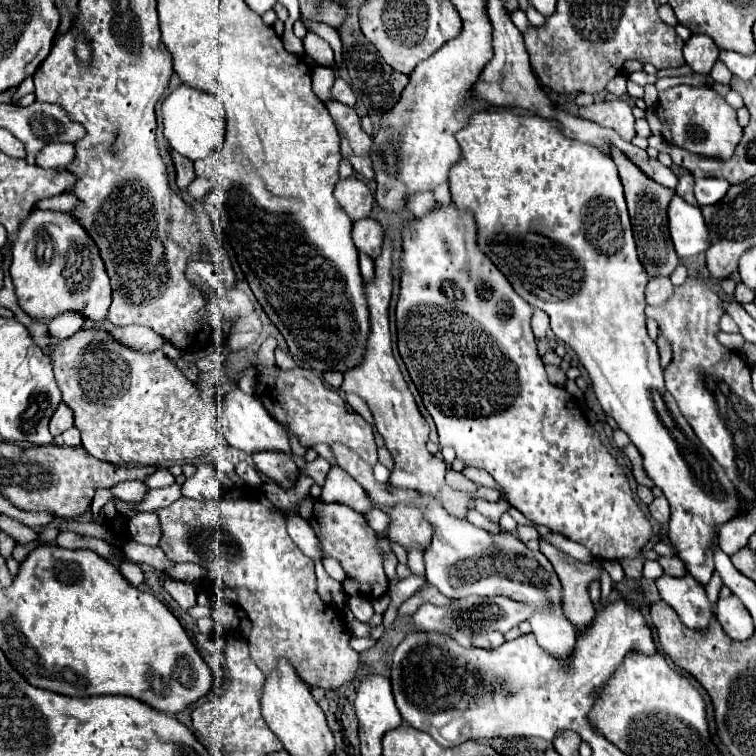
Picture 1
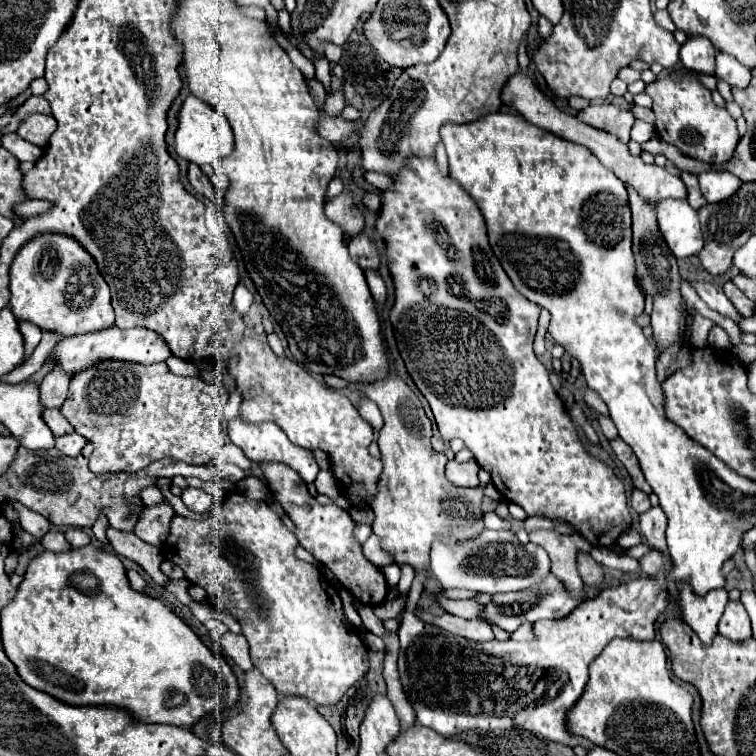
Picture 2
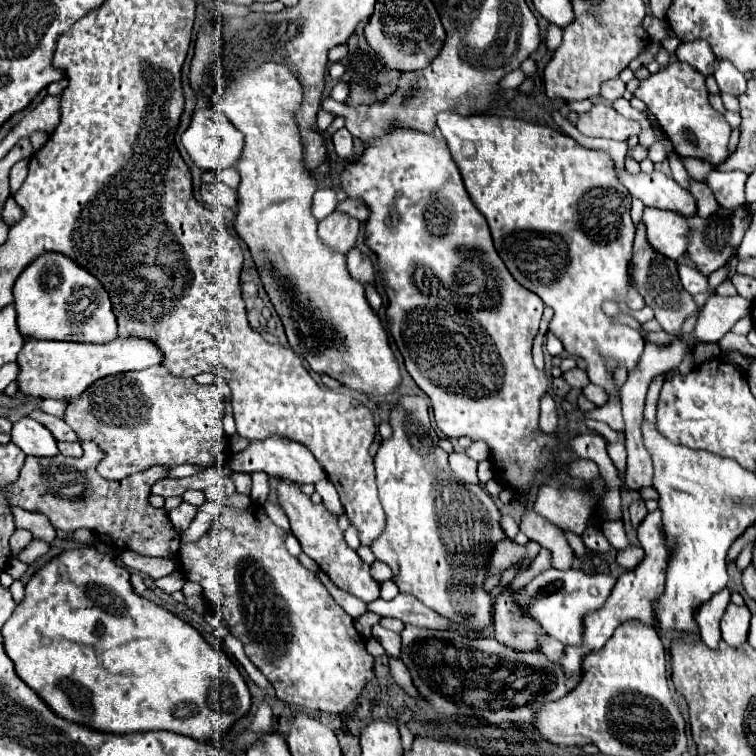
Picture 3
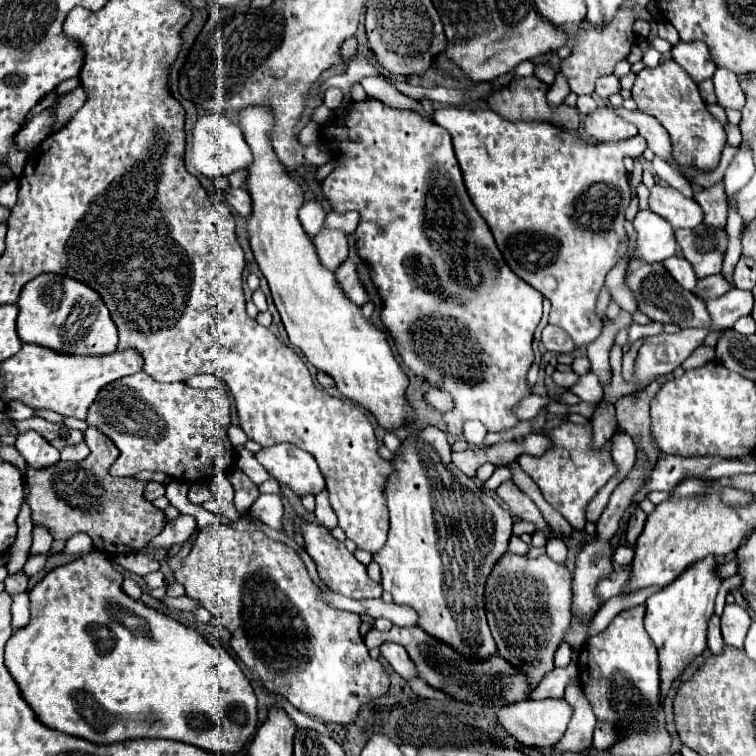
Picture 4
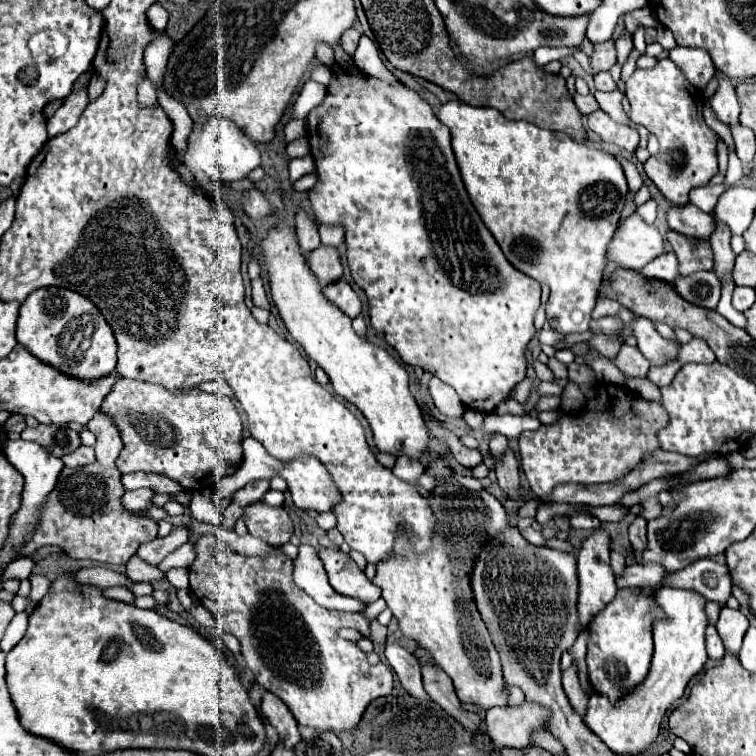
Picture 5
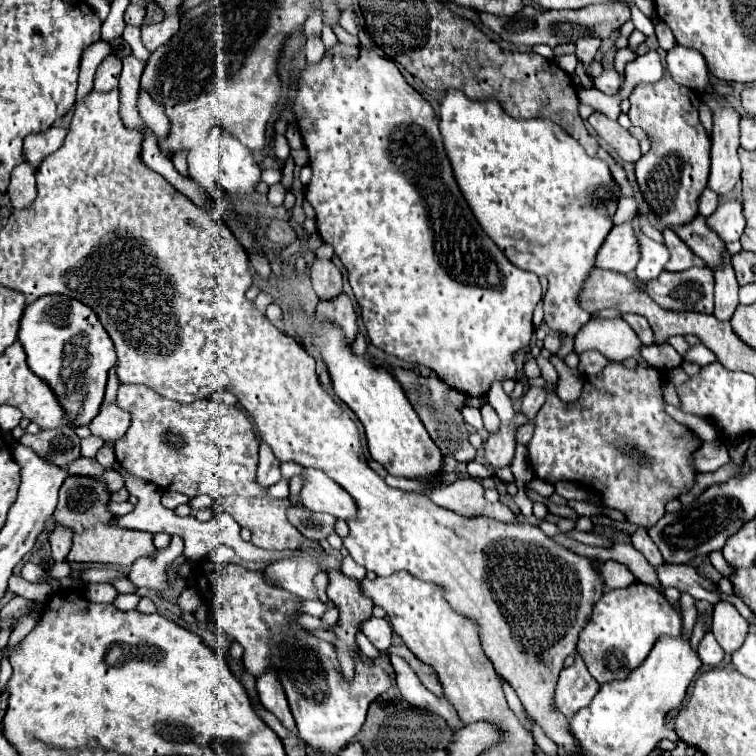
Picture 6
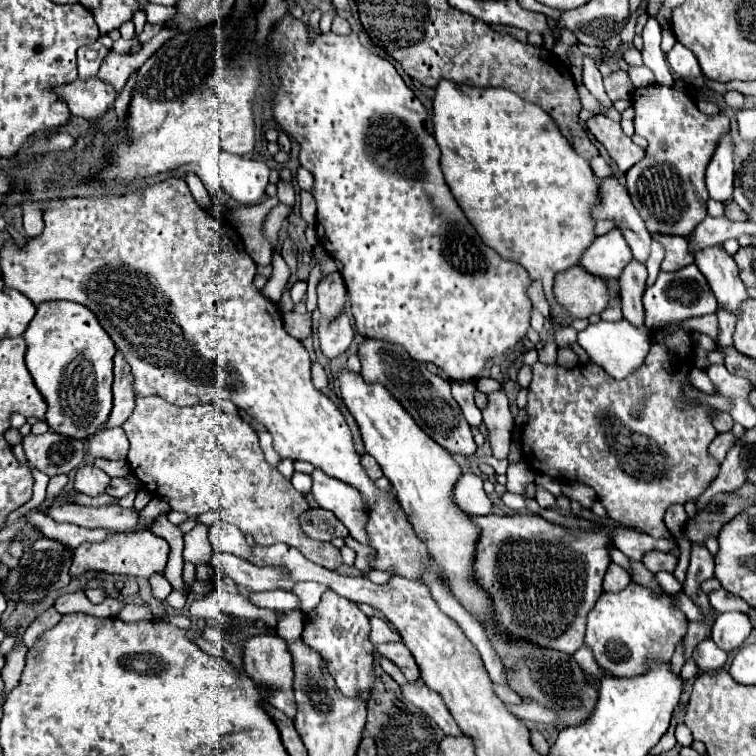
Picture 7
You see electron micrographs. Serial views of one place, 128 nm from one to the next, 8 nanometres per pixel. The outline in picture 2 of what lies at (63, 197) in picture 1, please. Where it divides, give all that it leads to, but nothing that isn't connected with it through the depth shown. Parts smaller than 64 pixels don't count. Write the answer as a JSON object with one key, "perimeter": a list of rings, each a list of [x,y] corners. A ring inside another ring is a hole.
{"perimeter":[[[24,200],[24,202],[16,204],[16,206],[12,208],[12,212],[14,212],[16,216],[20,216],[20,218],[28,218],[28,216],[32,216],[32,214],[42,214],[42,212],[46,212],[48,208],[52,208],[50,202],[44,202],[44,200],[38,200],[38,202],[34,202],[34,200]]]}

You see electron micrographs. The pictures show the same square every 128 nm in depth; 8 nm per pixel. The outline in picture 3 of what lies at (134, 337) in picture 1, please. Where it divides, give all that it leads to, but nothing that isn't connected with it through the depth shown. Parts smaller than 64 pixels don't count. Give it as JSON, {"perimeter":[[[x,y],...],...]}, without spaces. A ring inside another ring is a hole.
{"perimeter":[[[116,338],[108,344],[26,340],[16,358],[16,364],[20,368],[16,384],[22,394],[32,398],[54,398],[70,404],[100,378],[130,370],[144,370],[148,366],[160,364],[160,354],[154,344],[148,344],[148,340],[140,338]]]}

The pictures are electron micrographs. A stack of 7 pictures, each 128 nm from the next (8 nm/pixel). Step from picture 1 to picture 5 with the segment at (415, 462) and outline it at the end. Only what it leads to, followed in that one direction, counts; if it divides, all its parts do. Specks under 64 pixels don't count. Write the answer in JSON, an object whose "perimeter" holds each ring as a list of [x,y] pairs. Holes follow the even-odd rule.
{"perimeter":[[[444,460],[432,462],[426,472],[440,476],[444,482],[432,492],[432,498],[428,500],[428,504],[438,520],[432,548],[426,554],[414,554],[406,532],[402,532],[396,540],[392,558],[384,560],[376,566],[376,576],[372,582],[378,588],[382,588],[382,598],[386,600],[394,618],[398,620],[400,632],[406,638],[414,640],[416,646],[420,644],[420,648],[426,650],[432,656],[432,660],[450,676],[454,690],[458,694],[458,700],[462,704],[470,704],[480,710],[488,710],[492,706],[508,706],[508,690],[506,690],[506,684],[502,678],[500,658],[498,658],[494,644],[490,642],[486,624],[482,622],[480,612],[476,610],[476,604],[472,600],[472,588],[470,588],[470,572],[472,572],[472,564],[474,564],[480,548],[490,540],[490,536],[496,536],[500,532],[500,528],[508,526],[508,516],[504,512],[504,506],[488,490],[478,490],[478,492],[466,490],[466,488],[458,486],[456,480],[448,478],[448,474],[452,470],[446,466]]]}

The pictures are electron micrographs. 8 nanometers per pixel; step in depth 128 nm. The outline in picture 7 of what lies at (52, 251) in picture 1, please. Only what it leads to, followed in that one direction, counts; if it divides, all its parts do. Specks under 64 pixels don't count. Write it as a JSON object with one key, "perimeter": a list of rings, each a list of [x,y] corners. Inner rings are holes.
{"perimeter":[[[44,302],[24,332],[24,340],[28,344],[26,366],[48,404],[46,424],[52,432],[76,440],[96,434],[112,410],[112,358],[116,352],[96,316],[76,302]]]}

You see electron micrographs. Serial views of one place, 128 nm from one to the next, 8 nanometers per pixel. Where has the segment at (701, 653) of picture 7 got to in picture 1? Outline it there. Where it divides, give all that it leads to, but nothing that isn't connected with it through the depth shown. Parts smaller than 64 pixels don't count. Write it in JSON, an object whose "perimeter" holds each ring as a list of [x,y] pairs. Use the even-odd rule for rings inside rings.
{"perimeter":[[[660,576],[656,580],[656,586],[662,600],[676,610],[676,614],[688,628],[702,632],[716,618],[716,606],[706,598],[706,590],[700,584],[696,584],[692,576]]]}

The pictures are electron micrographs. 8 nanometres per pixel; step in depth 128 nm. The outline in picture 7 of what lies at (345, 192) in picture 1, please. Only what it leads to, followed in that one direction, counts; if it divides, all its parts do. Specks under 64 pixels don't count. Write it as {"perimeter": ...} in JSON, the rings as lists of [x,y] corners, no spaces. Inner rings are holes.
{"perimeter":[[[338,272],[328,274],[318,284],[318,310],[326,320],[336,320],[346,304],[346,286]]]}

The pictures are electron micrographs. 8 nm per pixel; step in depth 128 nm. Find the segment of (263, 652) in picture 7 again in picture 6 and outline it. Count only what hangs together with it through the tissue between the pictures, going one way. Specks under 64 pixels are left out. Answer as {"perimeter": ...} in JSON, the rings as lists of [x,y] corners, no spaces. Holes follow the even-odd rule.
{"perimeter":[[[266,670],[262,676],[258,676],[256,688],[258,688],[258,696],[260,696],[260,702],[264,704],[264,708],[270,710],[288,730],[296,730],[294,718],[292,718],[290,708],[288,708],[286,692],[284,692],[276,672]]]}

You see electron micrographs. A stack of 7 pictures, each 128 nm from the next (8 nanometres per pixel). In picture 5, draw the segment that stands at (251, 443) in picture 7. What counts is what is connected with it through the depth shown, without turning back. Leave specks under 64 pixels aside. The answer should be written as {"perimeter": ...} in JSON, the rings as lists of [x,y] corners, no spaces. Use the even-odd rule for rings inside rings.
{"perimeter":[[[120,378],[108,398],[104,398],[102,412],[108,412],[116,420],[124,440],[124,448],[116,460],[122,474],[162,474],[176,480],[184,490],[196,492],[232,476],[244,460],[244,426],[234,402],[226,396],[202,390],[172,394],[150,382]],[[262,500],[246,506],[242,520],[246,522],[252,536],[264,540],[270,546],[286,544],[294,532],[294,524],[288,512],[282,506],[274,508]]]}

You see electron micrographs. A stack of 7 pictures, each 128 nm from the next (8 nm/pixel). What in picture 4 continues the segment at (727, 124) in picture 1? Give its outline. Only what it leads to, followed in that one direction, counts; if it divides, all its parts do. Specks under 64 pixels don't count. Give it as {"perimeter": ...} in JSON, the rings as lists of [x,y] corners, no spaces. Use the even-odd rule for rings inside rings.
{"perimeter":[[[646,48],[642,60],[650,68],[644,68],[642,72],[638,72],[636,82],[632,86],[634,88],[632,98],[638,110],[654,116],[666,128],[672,142],[672,158],[680,168],[694,166],[702,172],[714,170],[720,162],[722,148],[726,146],[726,132],[722,124],[714,120],[710,112],[706,110],[706,104],[700,98],[698,86],[684,72],[684,68],[676,64],[674,60],[666,60],[664,64],[660,64],[660,52],[656,52],[654,48]]]}

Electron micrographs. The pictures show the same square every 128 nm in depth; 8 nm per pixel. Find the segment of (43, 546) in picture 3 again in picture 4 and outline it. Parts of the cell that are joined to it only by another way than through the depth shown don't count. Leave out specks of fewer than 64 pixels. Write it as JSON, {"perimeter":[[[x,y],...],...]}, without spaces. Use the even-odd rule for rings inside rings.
{"perimeter":[[[30,556],[28,562],[24,564],[24,574],[28,578],[34,576],[34,574],[38,574],[44,568],[44,562],[46,562],[46,556]]]}

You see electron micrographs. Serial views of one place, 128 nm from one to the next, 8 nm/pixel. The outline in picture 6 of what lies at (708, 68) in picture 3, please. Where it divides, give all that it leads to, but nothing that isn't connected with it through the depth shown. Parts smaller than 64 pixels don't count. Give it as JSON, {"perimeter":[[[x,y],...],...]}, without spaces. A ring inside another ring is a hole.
{"perimeter":[[[674,46],[666,56],[666,66],[678,84],[696,92],[704,92],[708,88],[708,68],[698,50]]]}

